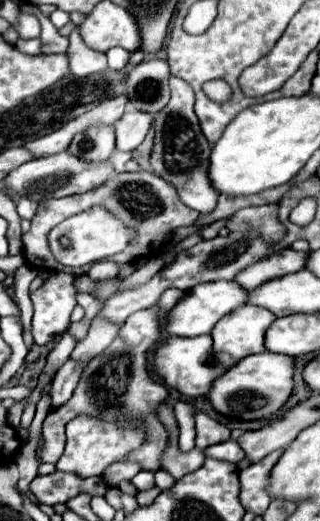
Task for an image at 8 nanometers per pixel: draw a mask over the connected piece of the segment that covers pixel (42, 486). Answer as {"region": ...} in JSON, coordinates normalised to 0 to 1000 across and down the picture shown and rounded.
{"region":[[[169,904],[156,912],[113,912],[106,923],[94,927],[94,942],[113,950],[125,965],[144,965],[144,969],[206,965],[213,958],[250,946],[325,950],[331,939],[338,931],[313,916],[250,919],[244,912],[200,908],[200,904]]]}

